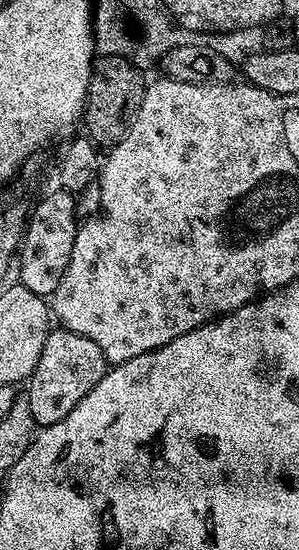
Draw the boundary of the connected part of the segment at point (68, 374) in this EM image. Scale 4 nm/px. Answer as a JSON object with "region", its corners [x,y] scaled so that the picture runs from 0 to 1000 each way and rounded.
{"region":[[[197,591],[177,593],[154,613],[154,627],[140,627],[140,649],[127,649],[127,664],[114,664],[114,678],[87,693],[87,722],[124,778],[207,765],[207,758],[221,758],[221,751],[234,751],[234,744],[247,744],[328,693],[341,693],[365,665],[341,635],[328,635],[301,613],[274,613]]]}

